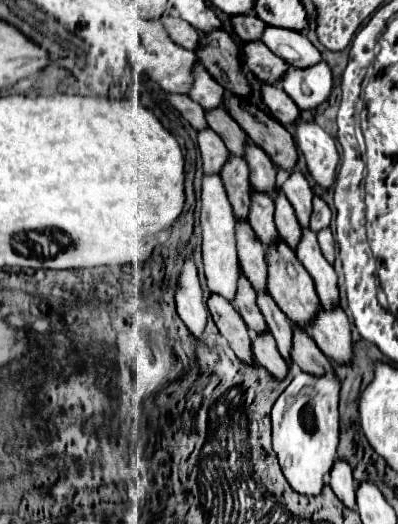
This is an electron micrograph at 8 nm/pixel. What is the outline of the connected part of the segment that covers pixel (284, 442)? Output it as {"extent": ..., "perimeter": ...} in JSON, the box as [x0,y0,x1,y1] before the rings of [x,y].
{"extent":[271,374,339,496],"perimeter":[[[297,374],[271,410],[273,450],[291,488],[305,496],[319,496],[337,460],[339,444],[339,384],[329,376]]]}

